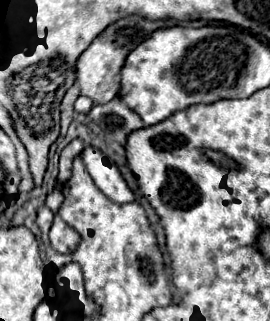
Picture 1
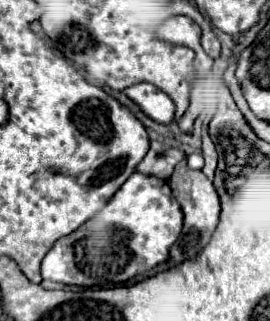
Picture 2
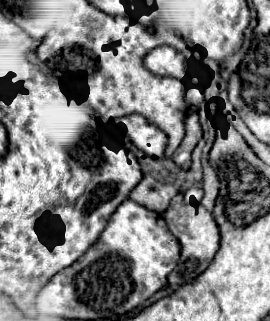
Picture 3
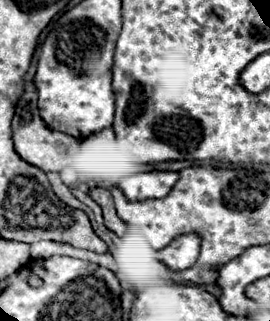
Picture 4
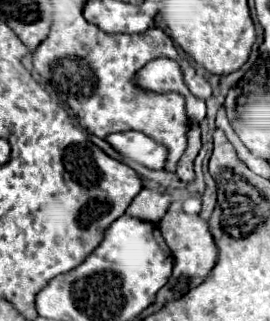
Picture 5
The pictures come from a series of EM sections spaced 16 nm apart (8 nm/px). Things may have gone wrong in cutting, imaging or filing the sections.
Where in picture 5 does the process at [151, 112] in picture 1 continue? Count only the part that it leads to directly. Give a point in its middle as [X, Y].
[122, 279]

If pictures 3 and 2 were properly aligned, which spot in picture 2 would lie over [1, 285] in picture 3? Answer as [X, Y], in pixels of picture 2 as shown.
[6, 250]

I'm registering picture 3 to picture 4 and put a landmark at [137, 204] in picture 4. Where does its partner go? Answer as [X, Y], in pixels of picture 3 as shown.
[162, 128]

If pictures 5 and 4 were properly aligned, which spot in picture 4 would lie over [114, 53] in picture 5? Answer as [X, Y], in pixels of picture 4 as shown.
[231, 237]

